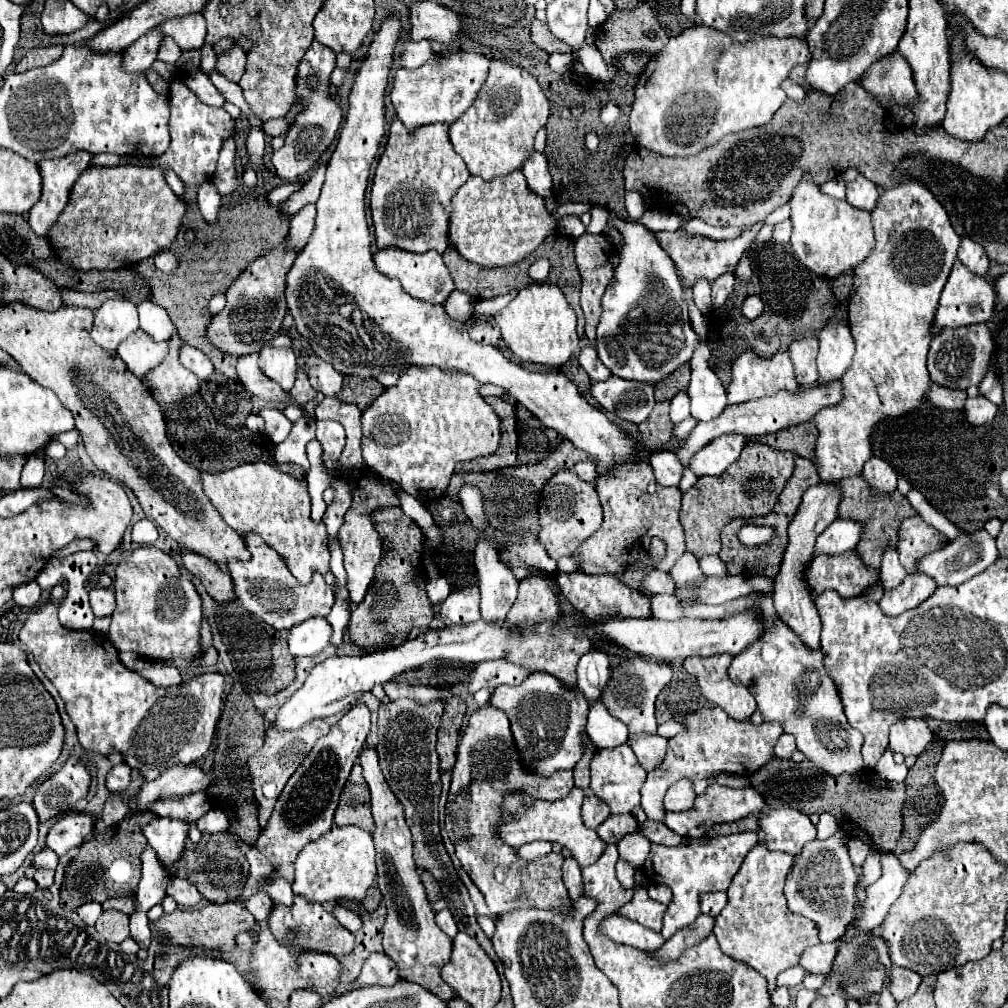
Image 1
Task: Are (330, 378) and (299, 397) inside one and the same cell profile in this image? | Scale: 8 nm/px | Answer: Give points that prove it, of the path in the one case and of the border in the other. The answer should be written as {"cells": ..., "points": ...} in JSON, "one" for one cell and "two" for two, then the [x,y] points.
{"cells":"two","points":[[304,355],[305,374],[307,374],[307,378],[309,379],[311,386],[318,392]]}

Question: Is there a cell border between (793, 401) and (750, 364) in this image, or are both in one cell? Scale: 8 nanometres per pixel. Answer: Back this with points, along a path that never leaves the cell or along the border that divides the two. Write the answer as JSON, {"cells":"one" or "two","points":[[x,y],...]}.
{"cells":"two","points":[[728,404],[756,400],[766,395],[776,394],[781,390],[795,391],[799,386]]}

